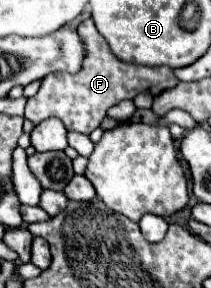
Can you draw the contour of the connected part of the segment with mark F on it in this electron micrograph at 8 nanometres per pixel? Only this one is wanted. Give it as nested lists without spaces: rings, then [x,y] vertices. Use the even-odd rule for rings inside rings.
[[[86,19],[78,25],[78,33],[82,37],[82,41],[86,43],[86,59],[82,69],[72,75],[72,73],[52,73],[48,75],[38,93],[34,97],[28,99],[26,103],[26,119],[30,119],[34,125],[38,125],[40,121],[48,119],[48,117],[58,117],[68,131],[76,131],[76,133],[84,133],[90,135],[106,117],[106,111],[124,101],[124,99],[134,99],[138,93],[146,91],[152,93],[158,85],[160,85],[160,93],[176,87],[176,83],[180,83],[174,75],[174,71],[170,67],[144,67],[144,65],[134,65],[134,63],[122,63],[108,47],[108,43],[104,41],[104,37],[98,33],[96,25],[92,19]]]

